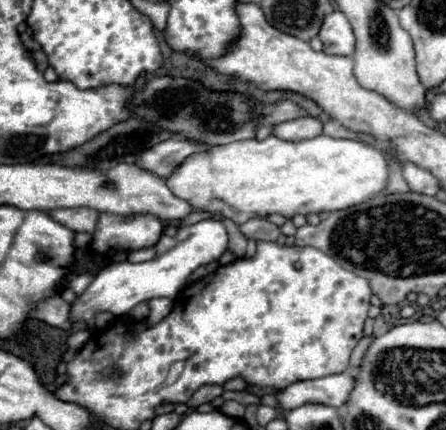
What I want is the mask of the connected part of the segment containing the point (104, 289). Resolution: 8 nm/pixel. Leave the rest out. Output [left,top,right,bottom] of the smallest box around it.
[71,219,227,329]

